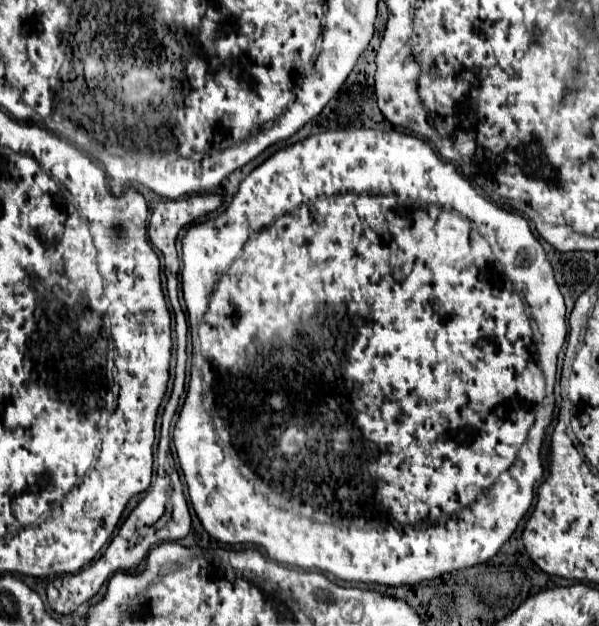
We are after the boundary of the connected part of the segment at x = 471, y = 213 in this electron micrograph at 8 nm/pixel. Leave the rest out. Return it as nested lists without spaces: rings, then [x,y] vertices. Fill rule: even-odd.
[[[366,128],[324,131],[300,143],[294,143],[286,149],[280,149],[240,183],[234,201],[224,213],[188,229],[188,233],[182,239],[182,293],[188,307],[190,325],[196,327],[202,321],[202,325],[198,327],[200,353],[202,359],[210,365],[212,379],[210,379],[210,389],[204,389],[206,393],[206,409],[204,409],[202,373],[200,369],[192,369],[188,395],[184,399],[174,429],[174,445],[182,473],[186,477],[192,507],[210,537],[228,545],[252,543],[256,547],[262,547],[268,553],[268,557],[278,563],[294,565],[300,569],[318,569],[342,581],[380,583],[392,587],[414,585],[418,581],[434,579],[442,573],[484,563],[490,557],[494,557],[500,551],[500,547],[510,539],[520,519],[530,509],[534,499],[534,485],[542,479],[544,473],[541,459],[544,445],[542,443],[546,440],[546,427],[553,420],[551,416],[555,411],[553,395],[558,354],[566,338],[564,297],[554,281],[552,265],[548,263],[540,241],[532,235],[528,221],[522,215],[502,209],[494,202],[480,197],[474,191],[474,187],[458,173],[454,163],[440,159],[422,139],[402,135],[396,131],[376,133]],[[526,317],[532,317],[536,331],[530,329],[530,321],[526,321]],[[254,403],[258,405],[258,425],[262,431],[256,429]],[[258,433],[270,433],[272,441],[276,441],[276,449],[268,451],[270,435],[258,437]],[[380,447],[390,453],[388,463],[380,461],[382,453],[376,453],[380,451]],[[368,451],[372,459],[366,461]],[[272,453],[276,457],[278,455],[284,455],[284,459],[288,457],[288,467],[286,461],[274,459],[276,463],[274,483],[272,483]],[[366,463],[368,463],[368,475],[374,483],[366,483]],[[236,469],[246,479],[240,477]],[[266,495],[274,505],[282,509],[266,501]]]

